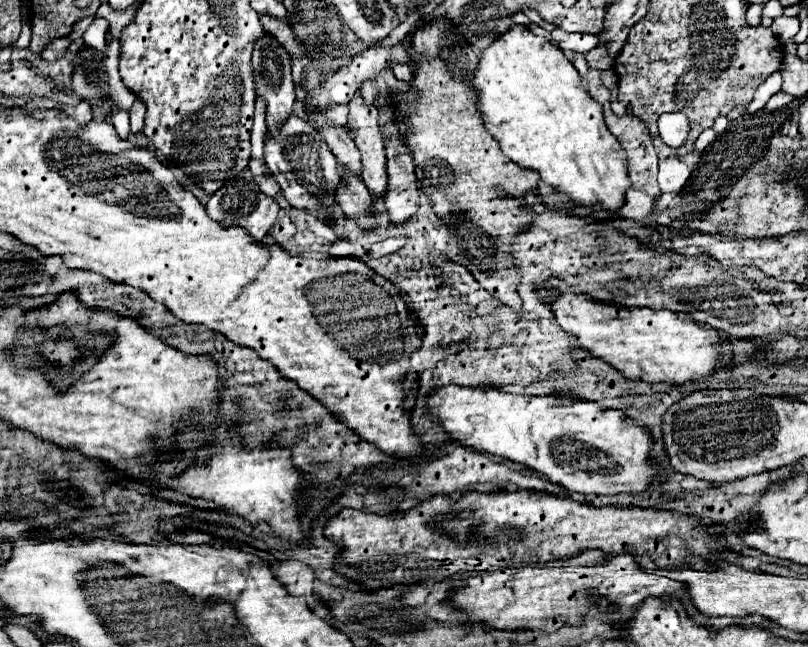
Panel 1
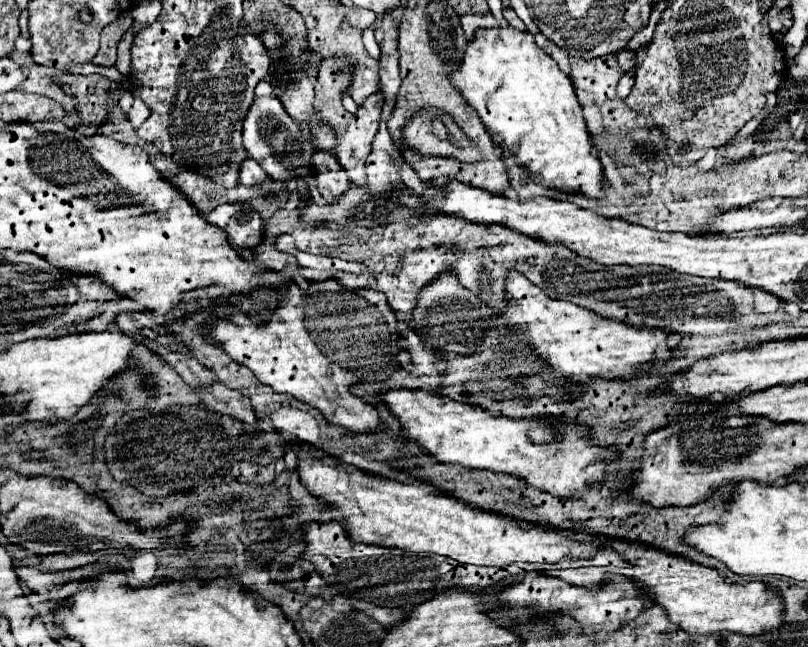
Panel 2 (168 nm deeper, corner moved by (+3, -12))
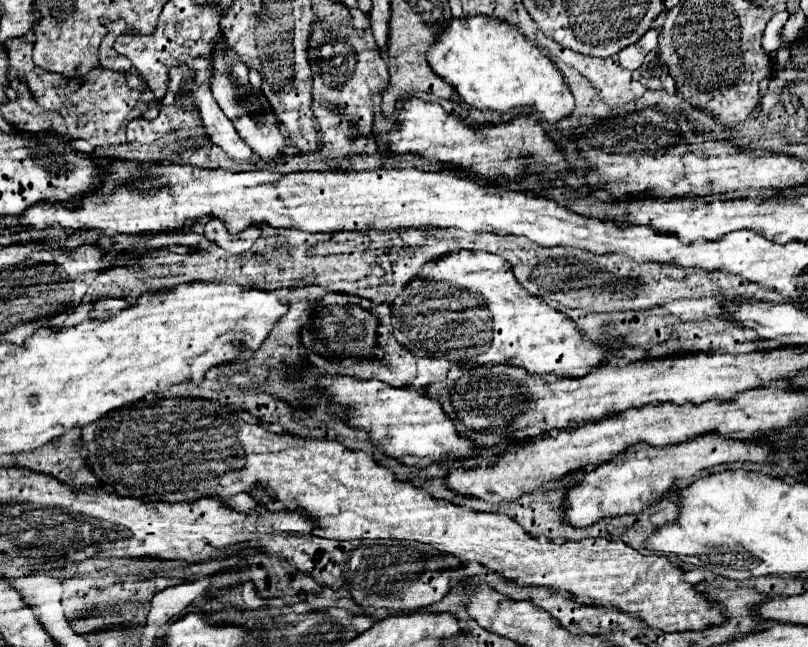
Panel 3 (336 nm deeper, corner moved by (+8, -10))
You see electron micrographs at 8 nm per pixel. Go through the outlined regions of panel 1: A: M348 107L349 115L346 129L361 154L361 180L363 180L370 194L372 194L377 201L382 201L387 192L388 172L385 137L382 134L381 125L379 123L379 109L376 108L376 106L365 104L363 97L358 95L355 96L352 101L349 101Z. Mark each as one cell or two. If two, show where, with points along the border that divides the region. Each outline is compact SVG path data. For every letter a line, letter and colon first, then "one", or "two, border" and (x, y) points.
A: one

